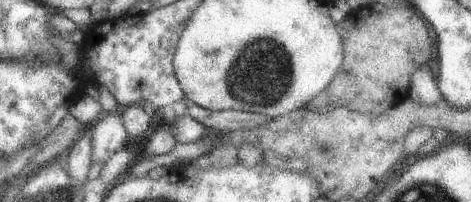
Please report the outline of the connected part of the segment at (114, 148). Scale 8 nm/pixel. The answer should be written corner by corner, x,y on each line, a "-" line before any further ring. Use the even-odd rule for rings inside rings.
122,108
104,113
92,125
92,164
106,163
127,145
127,133
122,119

